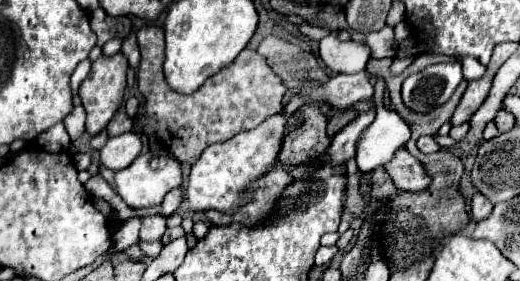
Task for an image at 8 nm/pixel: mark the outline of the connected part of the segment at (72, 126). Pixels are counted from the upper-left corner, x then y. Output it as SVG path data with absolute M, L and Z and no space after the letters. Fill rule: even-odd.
M76 106L64 118L64 126L66 126L66 130L68 130L68 134L70 134L72 140L76 140L76 138L80 138L84 134L84 120L86 120L86 112L84 112L82 106Z

